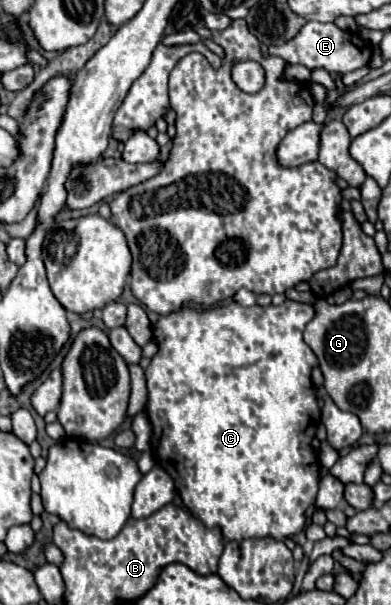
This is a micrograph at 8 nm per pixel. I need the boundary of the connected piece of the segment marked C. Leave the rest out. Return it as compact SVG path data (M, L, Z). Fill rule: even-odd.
M286 300L280 306L250 306L244 308L238 302L230 302L226 306L216 306L210 310L194 310L182 306L176 312L160 316L152 322L152 338L158 344L158 352L152 356L150 366L146 368L146 388L148 388L148 402L146 402L146 416L152 424L152 456L158 466L162 466L174 480L176 492L180 494L188 512L202 522L204 526L218 526L222 532L224 542L234 542L242 538L274 538L284 540L296 536L306 526L306 510L314 506L314 498L318 492L320 482L320 460L316 450L312 448L312 440L316 438L316 426L320 424L320 408L316 402L316 388L312 384L312 368L318 366L318 358L310 346L306 346L302 334L306 322L314 318L314 306L302 304L294 300Z

